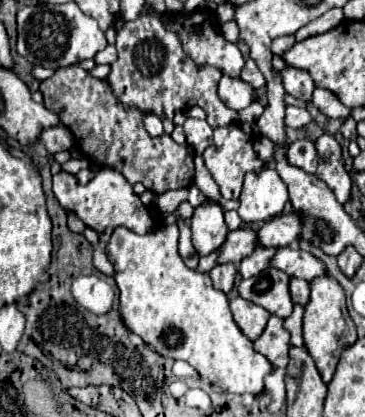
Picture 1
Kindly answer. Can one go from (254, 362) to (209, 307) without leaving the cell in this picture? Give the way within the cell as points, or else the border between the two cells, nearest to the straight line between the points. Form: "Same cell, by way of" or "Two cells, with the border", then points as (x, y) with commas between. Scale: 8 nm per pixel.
Same cell, by way of (240, 369)

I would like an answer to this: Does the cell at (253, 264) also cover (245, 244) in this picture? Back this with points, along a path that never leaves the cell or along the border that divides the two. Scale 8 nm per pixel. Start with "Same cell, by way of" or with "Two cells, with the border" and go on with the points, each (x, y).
Two cells, with the border (238, 265), (244, 257), (251, 255), (252, 251), (258, 246)

